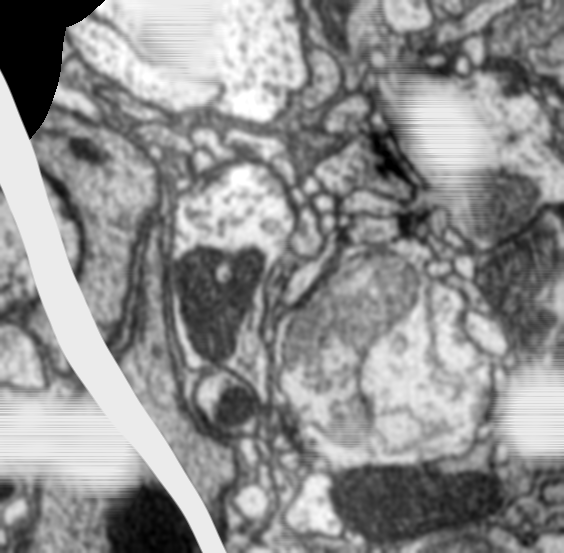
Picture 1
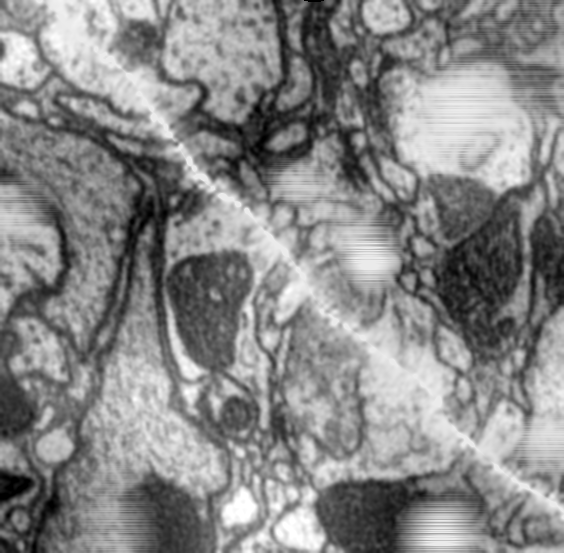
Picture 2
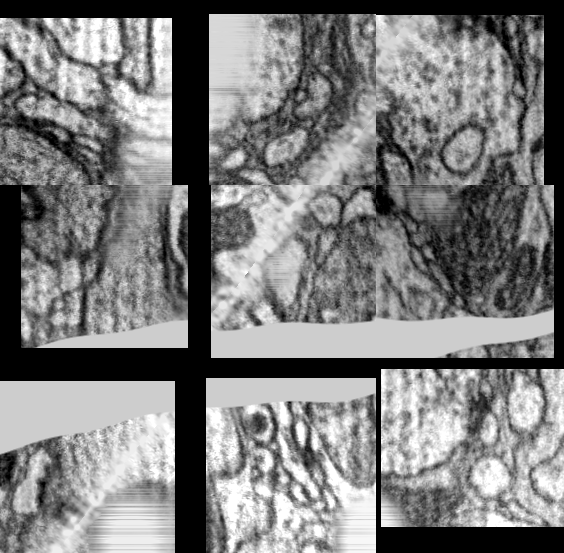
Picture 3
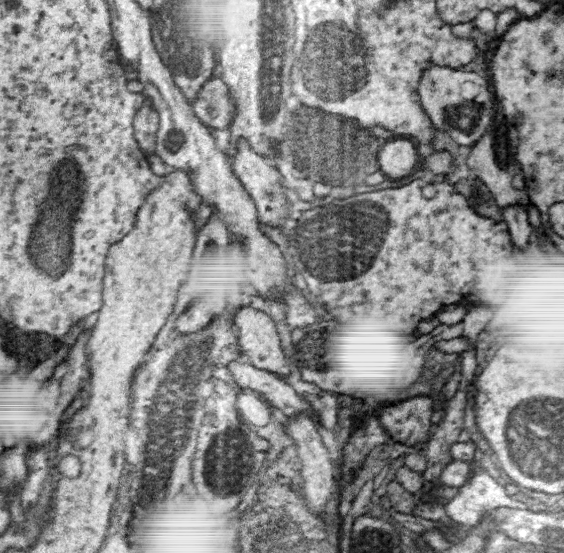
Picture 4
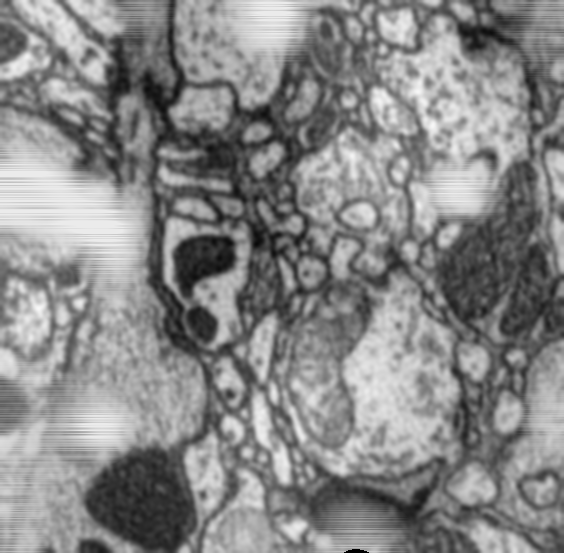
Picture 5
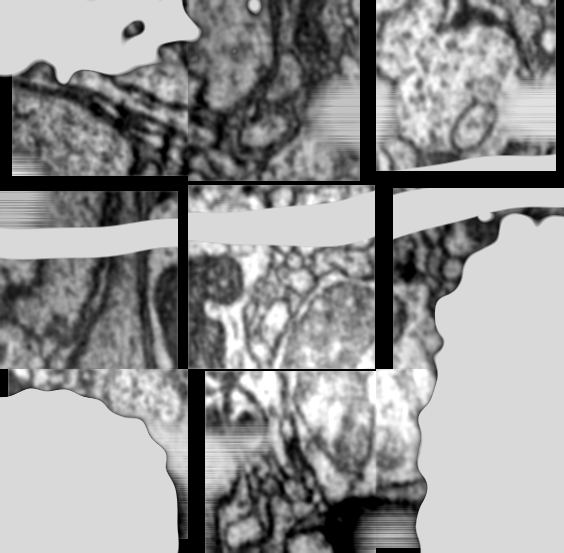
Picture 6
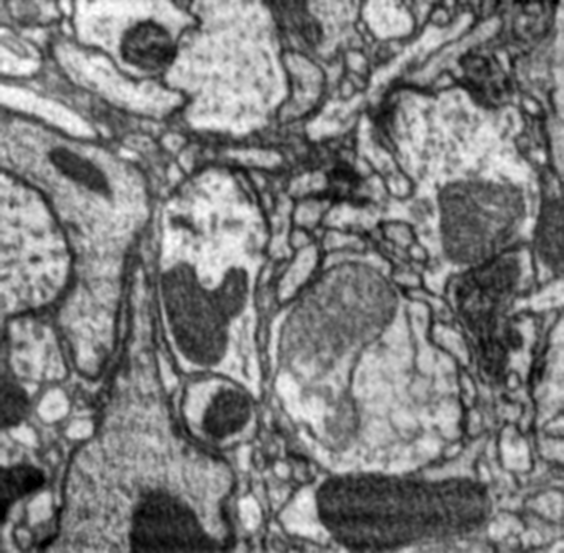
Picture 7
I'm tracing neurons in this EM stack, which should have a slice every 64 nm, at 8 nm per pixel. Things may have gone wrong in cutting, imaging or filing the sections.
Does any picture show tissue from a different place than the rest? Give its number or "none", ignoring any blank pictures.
4

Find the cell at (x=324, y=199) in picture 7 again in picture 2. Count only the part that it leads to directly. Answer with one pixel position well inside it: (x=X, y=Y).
(x=283, y=215)

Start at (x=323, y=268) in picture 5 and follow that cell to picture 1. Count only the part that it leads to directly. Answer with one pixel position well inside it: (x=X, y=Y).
(x=305, y=240)

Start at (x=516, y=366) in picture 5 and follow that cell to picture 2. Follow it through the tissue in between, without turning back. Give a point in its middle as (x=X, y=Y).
(x=520, y=356)

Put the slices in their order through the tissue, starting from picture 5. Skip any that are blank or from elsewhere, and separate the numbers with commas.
5, 3, 6, 2, 1, 7

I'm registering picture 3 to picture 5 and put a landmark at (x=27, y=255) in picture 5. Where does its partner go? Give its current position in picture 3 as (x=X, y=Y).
(x=38, y=218)

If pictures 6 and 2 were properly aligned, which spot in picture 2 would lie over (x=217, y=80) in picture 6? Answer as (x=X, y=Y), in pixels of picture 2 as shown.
(x=228, y=88)

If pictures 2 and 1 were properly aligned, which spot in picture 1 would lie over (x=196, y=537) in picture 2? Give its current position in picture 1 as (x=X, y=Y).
(x=180, y=536)

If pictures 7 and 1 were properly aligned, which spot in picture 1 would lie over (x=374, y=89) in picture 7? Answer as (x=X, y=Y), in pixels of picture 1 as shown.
(x=393, y=80)

